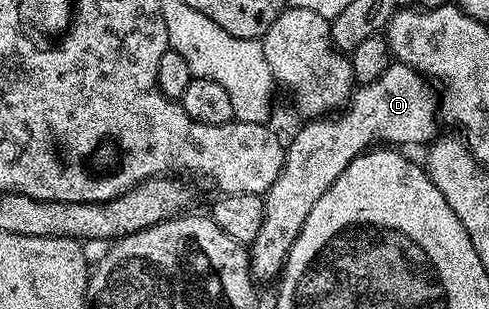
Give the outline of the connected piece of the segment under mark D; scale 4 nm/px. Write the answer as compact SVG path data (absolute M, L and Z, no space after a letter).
M393 61L392 65L386 68L386 72L378 76L378 80L365 86L357 85L352 91L352 97L335 116L305 121L303 123L305 126L293 136L292 143L290 141L287 143L282 172L278 172L278 180L274 180L274 184L270 184L268 193L263 195L262 228L258 228L258 236L254 236L248 256L253 279L263 284L271 278L273 281L280 276L290 248L294 240L298 240L298 232L302 232L302 224L306 224L306 216L310 216L310 208L314 208L314 204L322 200L326 188L330 188L330 184L334 184L338 176L342 176L342 172L359 154L363 154L373 144L388 143L396 148L427 147L437 137L436 122L438 123L438 94L433 83L405 62L398 61Z

